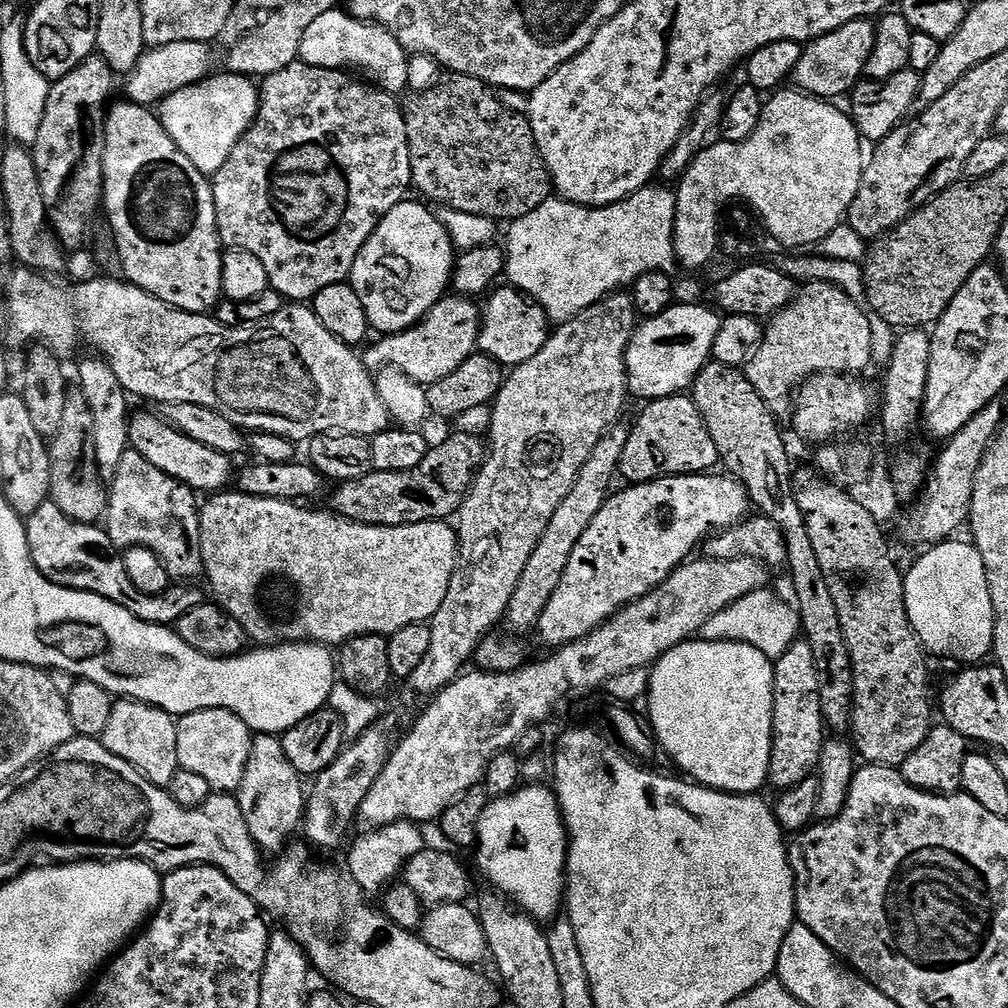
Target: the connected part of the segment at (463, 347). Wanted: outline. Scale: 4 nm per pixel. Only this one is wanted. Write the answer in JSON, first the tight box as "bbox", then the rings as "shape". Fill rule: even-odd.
{"bbox":[363,295,482,386],"shape":[[[445,295],[413,328],[381,335],[380,341],[368,353],[363,353],[364,365],[369,370],[397,368],[402,374],[414,378],[414,382],[425,386],[433,384],[446,378],[446,374],[454,374],[454,370],[477,351],[481,319],[482,308],[475,299]]]}

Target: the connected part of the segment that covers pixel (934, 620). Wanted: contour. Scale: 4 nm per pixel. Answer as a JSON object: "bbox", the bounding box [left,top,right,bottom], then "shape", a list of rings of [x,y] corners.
{"bbox":[904,538,994,666],"shape":[[[949,538],[942,544],[931,545],[927,550],[921,551],[924,553],[917,558],[916,565],[909,572],[907,569],[904,576],[904,597],[912,628],[925,653],[957,660],[960,666],[976,666],[987,661],[992,650],[994,606],[990,606],[990,586],[986,586],[982,554],[978,554],[978,550],[967,539],[960,539]]]}

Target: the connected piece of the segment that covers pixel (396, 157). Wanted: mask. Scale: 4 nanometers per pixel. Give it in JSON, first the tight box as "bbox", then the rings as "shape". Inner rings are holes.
{"bbox":[210,62,412,302],"shape":[[[303,62],[291,64],[286,66],[286,70],[278,70],[263,77],[259,89],[260,108],[256,112],[256,120],[248,127],[246,134],[242,134],[234,150],[230,150],[230,158],[226,158],[222,170],[218,170],[210,180],[216,211],[216,233],[219,234],[221,245],[225,249],[254,254],[254,258],[258,258],[258,262],[266,266],[271,291],[283,296],[288,302],[308,302],[318,294],[318,290],[326,290],[326,286],[331,284],[345,283],[351,277],[352,267],[362,246],[366,246],[382,218],[386,218],[386,214],[390,214],[394,206],[403,204],[409,195],[412,171],[404,110],[401,101],[396,101],[399,99],[393,93],[384,92],[347,71],[319,68]]]}

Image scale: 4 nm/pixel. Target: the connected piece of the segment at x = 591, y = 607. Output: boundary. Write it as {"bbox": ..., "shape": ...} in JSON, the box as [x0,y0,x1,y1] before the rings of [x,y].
{"bbox":[535,475,750,650],"shape":[[[716,475],[667,476],[645,484],[634,484],[625,487],[625,492],[616,490],[609,495],[602,510],[594,514],[594,522],[586,526],[586,534],[578,538],[578,546],[574,546],[574,554],[570,554],[562,582],[558,582],[554,598],[546,602],[546,610],[542,610],[542,618],[536,624],[535,631],[540,632],[540,640],[548,650],[581,640],[627,604],[633,604],[638,598],[653,592],[659,584],[666,582],[666,578],[670,578],[674,569],[695,553],[692,552],[695,548],[697,551],[713,535],[714,530],[733,528],[749,515],[750,501],[743,484],[731,475]]]}

